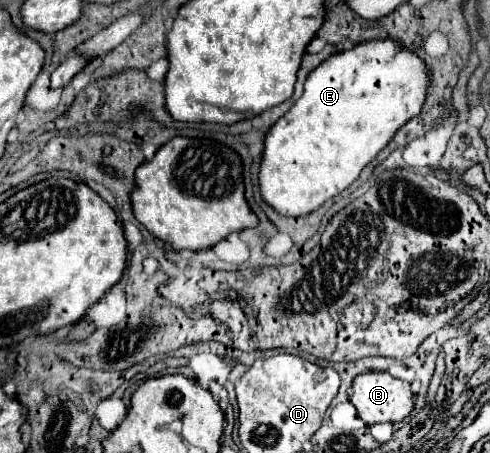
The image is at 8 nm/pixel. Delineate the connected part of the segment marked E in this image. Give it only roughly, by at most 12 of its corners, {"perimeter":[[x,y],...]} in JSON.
{"perimeter":[[393,40],[323,60],[265,134],[261,198],[305,216],[417,116]]}

